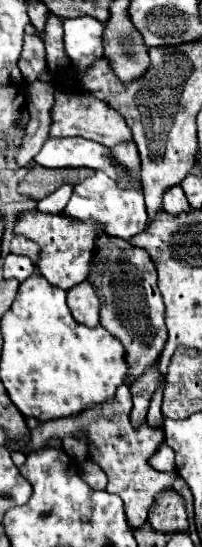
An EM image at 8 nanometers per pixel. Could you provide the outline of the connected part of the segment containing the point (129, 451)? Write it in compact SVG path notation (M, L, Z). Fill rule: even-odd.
M122 384L116 390L114 398L106 400L104 404L90 406L84 412L78 412L76 416L40 422L36 430L30 430L32 436L30 436L26 446L28 446L28 452L34 452L34 450L42 448L52 438L66 438L66 436L72 436L80 430L88 432L88 438L90 438L88 458L102 466L102 470L108 476L106 492L122 498L128 524L132 528L138 528L138 526L146 524L148 508L152 506L152 498L156 496L156 492L162 492L164 488L172 488L176 474L174 472L172 474L156 472L148 464L148 456L152 456L156 452L156 448L164 442L164 430L162 428L150 428L150 426L146 426L146 422L138 430L134 430L130 420L128 420L130 410L132 410L132 396L130 396L128 386ZM38 442L40 442L40 446L38 446Z

